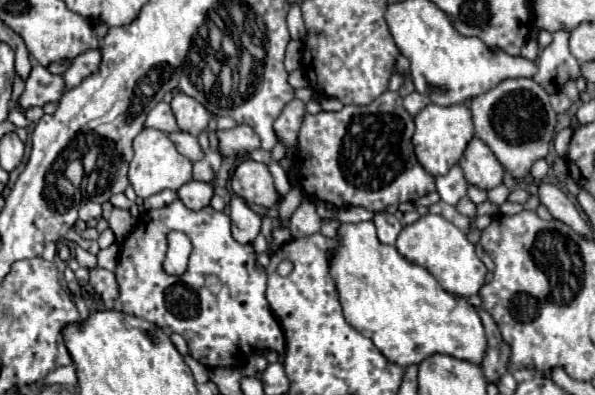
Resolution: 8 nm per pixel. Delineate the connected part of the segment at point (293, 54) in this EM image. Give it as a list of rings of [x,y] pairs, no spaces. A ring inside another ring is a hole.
[[[290,40],[286,47],[286,71],[296,71],[300,67],[300,49],[302,49],[302,41]]]

